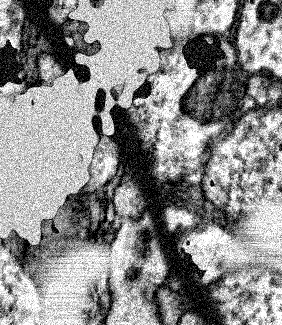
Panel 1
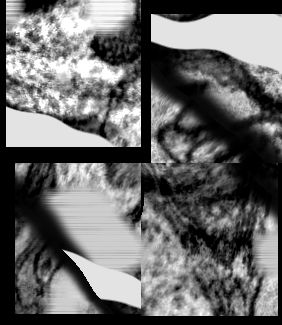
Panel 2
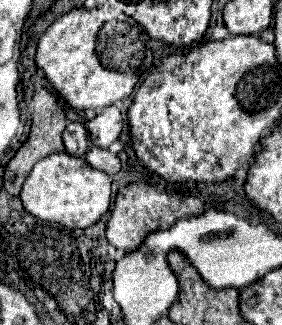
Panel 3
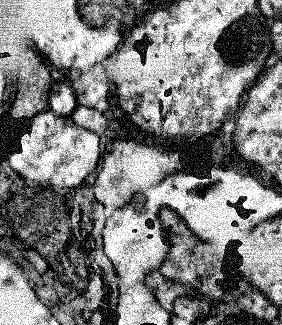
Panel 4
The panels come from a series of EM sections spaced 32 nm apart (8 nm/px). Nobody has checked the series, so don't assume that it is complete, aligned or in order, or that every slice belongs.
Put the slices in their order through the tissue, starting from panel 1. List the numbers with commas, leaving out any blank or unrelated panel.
1, 2, 3, 4

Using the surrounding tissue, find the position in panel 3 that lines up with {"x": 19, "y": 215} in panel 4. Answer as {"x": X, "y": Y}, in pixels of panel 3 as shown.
{"x": 29, "y": 254}

